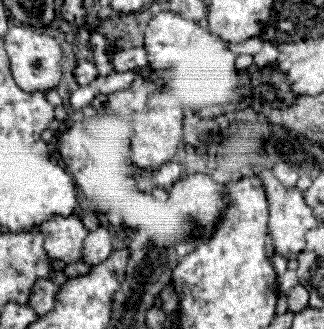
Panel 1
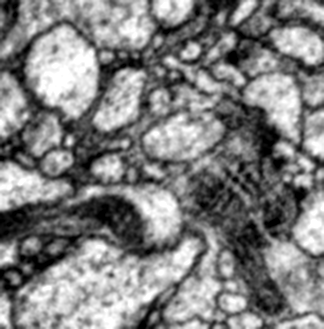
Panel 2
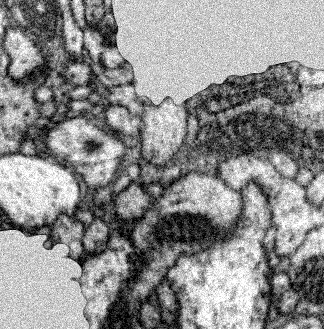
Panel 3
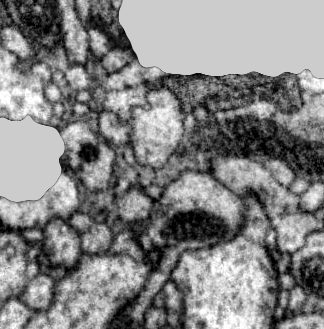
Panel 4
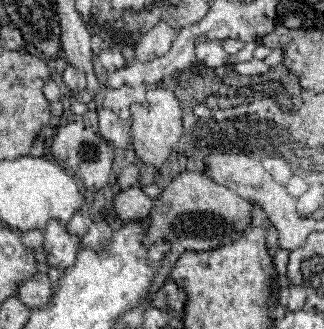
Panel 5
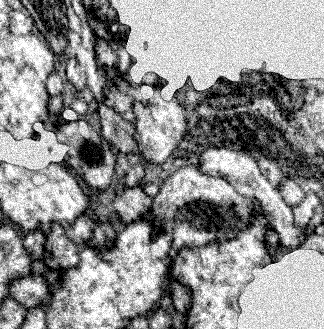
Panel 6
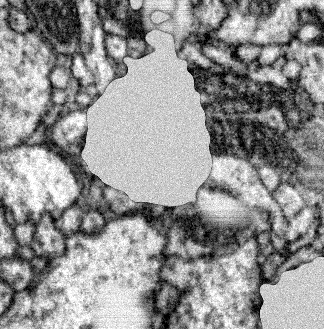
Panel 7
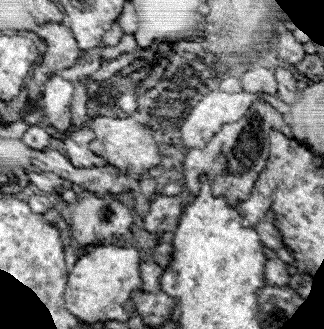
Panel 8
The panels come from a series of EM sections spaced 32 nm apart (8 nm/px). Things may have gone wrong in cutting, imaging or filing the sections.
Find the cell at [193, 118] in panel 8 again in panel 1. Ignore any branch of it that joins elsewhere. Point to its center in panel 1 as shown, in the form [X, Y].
[290, 218]

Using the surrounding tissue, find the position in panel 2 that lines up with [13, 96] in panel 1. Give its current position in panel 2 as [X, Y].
[136, 7]

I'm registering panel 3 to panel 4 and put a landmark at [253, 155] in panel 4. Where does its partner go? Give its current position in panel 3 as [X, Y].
[253, 150]

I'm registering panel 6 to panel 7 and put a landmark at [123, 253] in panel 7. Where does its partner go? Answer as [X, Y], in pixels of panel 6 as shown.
[139, 259]

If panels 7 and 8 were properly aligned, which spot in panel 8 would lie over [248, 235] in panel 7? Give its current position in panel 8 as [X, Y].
[265, 130]

